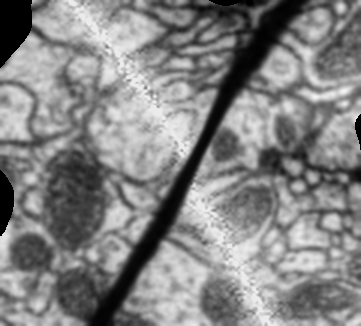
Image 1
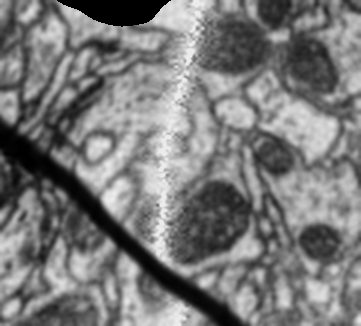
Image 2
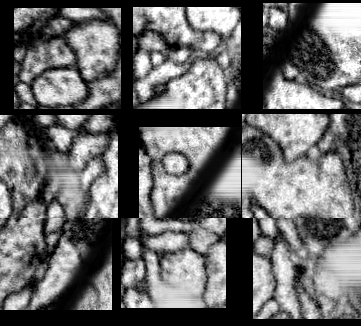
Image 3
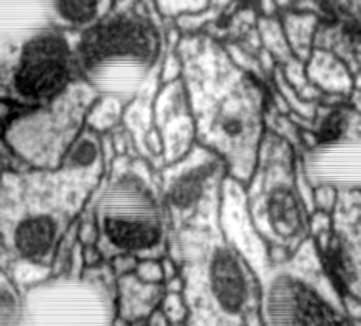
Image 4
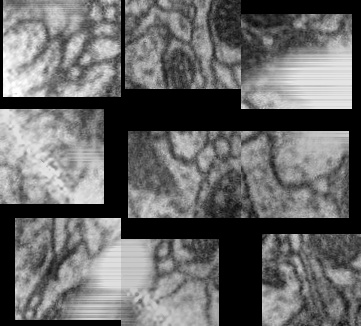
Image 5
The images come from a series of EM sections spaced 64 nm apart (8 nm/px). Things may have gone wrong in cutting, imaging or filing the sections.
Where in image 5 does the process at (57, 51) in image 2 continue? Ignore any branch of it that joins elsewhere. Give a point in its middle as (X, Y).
(57, 14)

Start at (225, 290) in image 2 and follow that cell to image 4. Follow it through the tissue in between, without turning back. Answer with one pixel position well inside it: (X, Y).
(121, 264)

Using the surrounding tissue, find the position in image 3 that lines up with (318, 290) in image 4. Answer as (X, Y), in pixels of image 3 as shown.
(54, 287)

